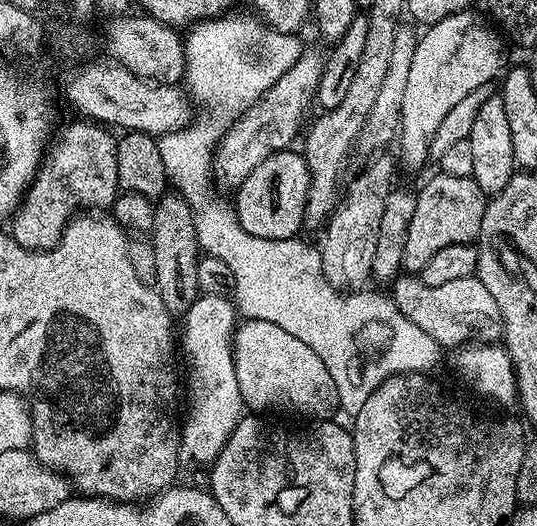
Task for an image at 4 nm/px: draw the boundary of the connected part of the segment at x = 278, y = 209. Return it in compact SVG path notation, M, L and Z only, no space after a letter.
M299 150L279 151L266 157L262 165L258 165L246 178L239 180L237 187L240 188L236 191L234 206L238 221L242 229L246 229L246 233L254 233L254 237L267 239L294 239L301 234L306 213L306 197L310 193L310 169L306 169L306 161Z

